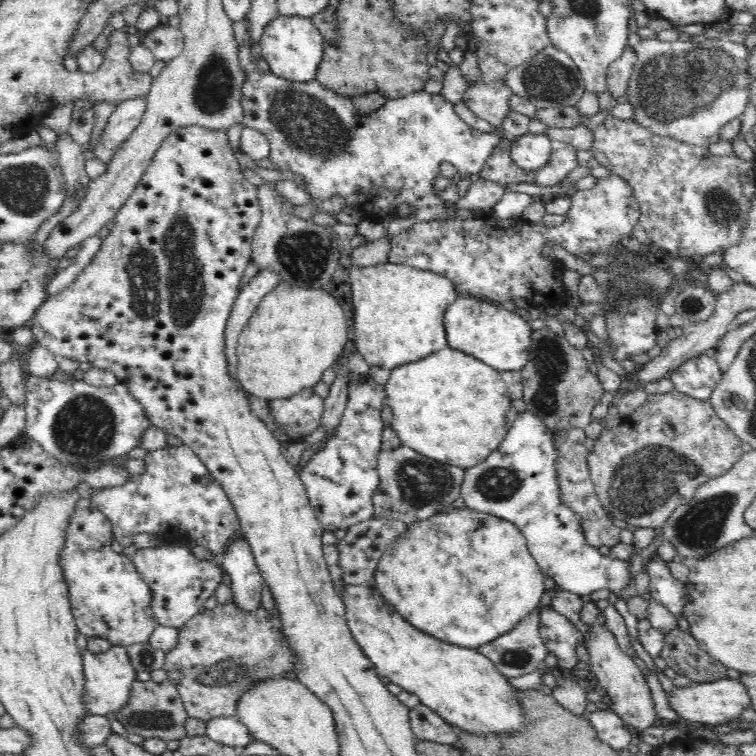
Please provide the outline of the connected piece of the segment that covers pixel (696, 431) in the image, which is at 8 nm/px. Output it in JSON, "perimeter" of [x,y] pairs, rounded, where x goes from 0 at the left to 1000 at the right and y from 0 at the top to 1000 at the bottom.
{"perimeter":[[[892,513],[886,519],[878,521],[858,521],[853,532],[836,546],[836,550],[833,550],[832,554],[812,558],[806,563],[799,563],[784,594],[779,598],[778,614],[788,653],[792,656],[794,664],[799,668],[799,672],[812,687],[817,685],[820,688],[827,688],[829,693],[836,693],[840,697],[866,700],[881,690],[896,669],[902,669],[902,667],[913,664],[918,659],[918,655],[927,640],[931,640],[937,634],[943,634],[960,627],[960,624],[979,608],[981,601],[984,601],[979,589],[980,582],[972,575],[972,571],[967,569],[958,556],[954,556],[947,549],[942,533],[938,529],[918,526],[917,524],[899,519],[897,515]]]}

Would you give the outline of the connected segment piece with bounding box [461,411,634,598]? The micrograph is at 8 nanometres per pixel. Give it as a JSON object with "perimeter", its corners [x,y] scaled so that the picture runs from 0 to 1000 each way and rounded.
{"perimeter":[[[693,544],[687,546],[675,565],[667,585],[649,598],[642,610],[615,622],[614,635],[610,643],[610,657],[615,661],[616,672],[651,681],[664,688],[671,688],[683,694],[697,714],[697,724],[714,747],[717,757],[730,763],[734,772],[759,783],[767,790],[782,787],[786,782],[802,779],[811,783],[819,791],[824,791],[824,783],[835,774],[839,759],[833,755],[831,741],[808,738],[807,733],[799,734],[792,725],[775,718],[772,702],[767,697],[767,689],[762,679],[749,671],[741,660],[741,644],[734,632],[734,598],[731,585],[733,571],[725,566],[718,556],[709,548]]]}

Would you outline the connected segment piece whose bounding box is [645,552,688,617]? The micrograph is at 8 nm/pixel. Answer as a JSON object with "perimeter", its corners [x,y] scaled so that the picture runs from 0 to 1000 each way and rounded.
{"perimeter":[[[865,730],[865,735],[853,739],[853,754],[860,761],[860,784],[870,799],[876,799],[888,813],[903,812],[910,791],[905,770],[889,761],[884,745]]]}

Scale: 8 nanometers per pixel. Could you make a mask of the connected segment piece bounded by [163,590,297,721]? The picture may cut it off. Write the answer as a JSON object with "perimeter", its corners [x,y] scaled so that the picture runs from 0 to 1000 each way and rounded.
{"perimeter":[[[307,780],[307,791],[298,799],[290,798],[283,806],[267,804],[261,815],[235,833],[235,851],[220,864],[216,886],[222,893],[220,902],[234,911],[249,947],[254,950],[276,954],[288,948],[311,947],[317,922],[339,910],[339,905],[354,899],[376,899],[378,892],[392,889],[392,866],[381,853],[381,843],[373,837],[373,819],[365,796],[360,810],[347,799],[333,811],[328,811],[328,807],[315,803]]]}

